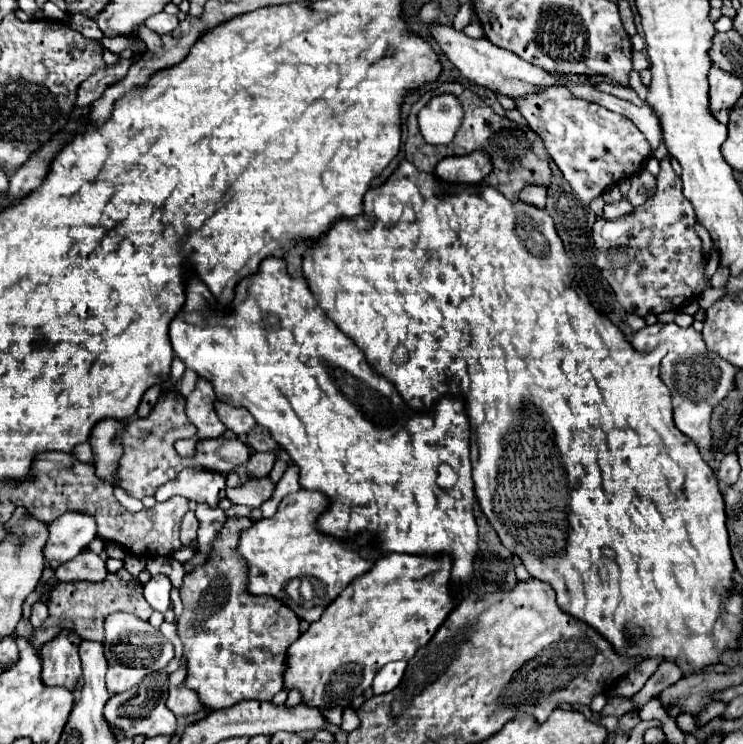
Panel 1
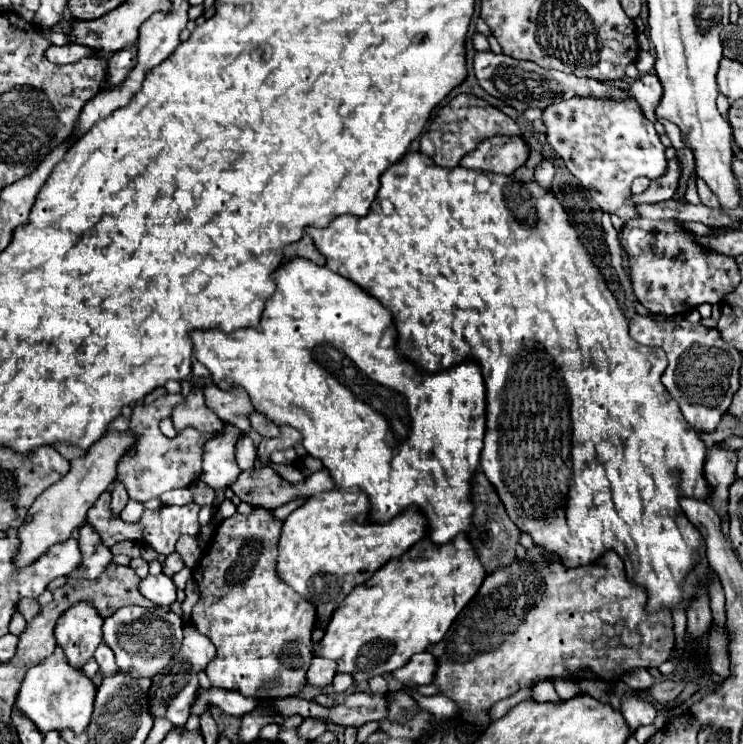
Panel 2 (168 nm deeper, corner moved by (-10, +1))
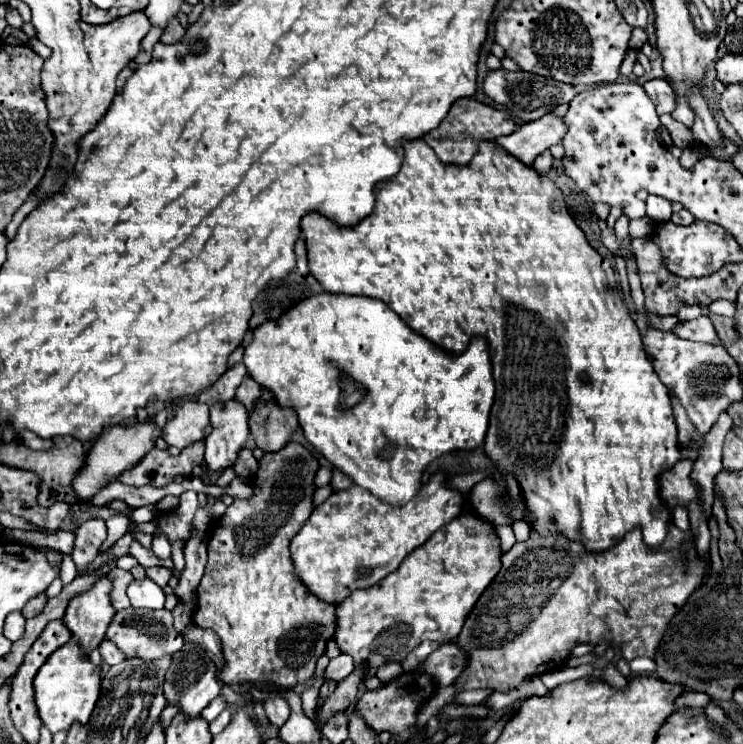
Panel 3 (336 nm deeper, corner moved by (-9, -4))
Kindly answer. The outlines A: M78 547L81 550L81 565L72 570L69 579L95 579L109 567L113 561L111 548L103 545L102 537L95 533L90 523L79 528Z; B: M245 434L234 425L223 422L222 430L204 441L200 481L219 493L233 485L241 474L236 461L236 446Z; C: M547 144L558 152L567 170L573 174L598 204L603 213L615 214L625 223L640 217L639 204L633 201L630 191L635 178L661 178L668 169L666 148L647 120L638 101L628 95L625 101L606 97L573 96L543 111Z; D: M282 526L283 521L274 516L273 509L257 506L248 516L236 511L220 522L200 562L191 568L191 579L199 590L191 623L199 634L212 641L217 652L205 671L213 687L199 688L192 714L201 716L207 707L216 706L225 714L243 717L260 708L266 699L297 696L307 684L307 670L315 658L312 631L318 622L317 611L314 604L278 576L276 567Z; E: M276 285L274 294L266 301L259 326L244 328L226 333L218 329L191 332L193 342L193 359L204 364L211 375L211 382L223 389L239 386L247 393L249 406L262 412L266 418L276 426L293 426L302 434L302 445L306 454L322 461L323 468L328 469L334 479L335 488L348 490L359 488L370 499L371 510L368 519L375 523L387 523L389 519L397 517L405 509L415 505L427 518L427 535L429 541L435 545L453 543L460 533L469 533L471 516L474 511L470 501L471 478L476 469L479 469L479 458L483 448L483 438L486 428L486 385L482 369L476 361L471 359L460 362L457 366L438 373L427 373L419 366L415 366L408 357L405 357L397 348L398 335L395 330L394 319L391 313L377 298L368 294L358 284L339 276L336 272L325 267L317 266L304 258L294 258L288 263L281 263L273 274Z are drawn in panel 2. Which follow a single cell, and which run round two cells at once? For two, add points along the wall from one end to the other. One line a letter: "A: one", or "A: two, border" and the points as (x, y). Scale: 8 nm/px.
A: one
B: one
C: one
D: two, border (213, 687), (221, 686), (224, 689), (235, 690), (245, 696), (254, 697), (260, 703)
E: one

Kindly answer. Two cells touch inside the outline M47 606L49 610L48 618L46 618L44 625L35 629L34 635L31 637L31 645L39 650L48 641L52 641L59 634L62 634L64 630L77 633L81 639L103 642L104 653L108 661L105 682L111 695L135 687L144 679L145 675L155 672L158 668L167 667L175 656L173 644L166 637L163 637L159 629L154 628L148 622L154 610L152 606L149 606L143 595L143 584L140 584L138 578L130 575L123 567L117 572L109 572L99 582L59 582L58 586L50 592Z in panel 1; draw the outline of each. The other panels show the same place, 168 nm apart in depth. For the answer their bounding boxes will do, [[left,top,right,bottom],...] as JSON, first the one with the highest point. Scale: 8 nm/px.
[[31,567,154,650],[104,612,175,695]]

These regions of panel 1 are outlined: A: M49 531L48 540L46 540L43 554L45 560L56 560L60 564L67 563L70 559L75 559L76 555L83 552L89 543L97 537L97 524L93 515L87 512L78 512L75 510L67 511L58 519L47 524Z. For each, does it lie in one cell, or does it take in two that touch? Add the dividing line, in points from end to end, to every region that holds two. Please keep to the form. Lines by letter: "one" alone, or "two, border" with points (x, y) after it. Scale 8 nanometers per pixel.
A: one

